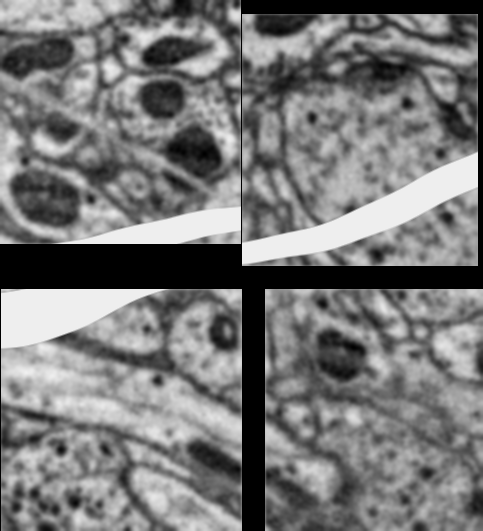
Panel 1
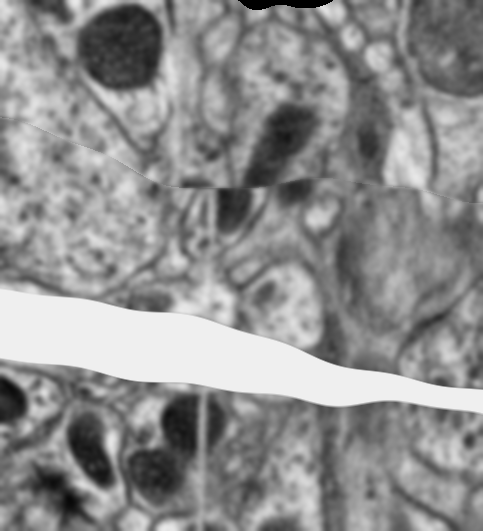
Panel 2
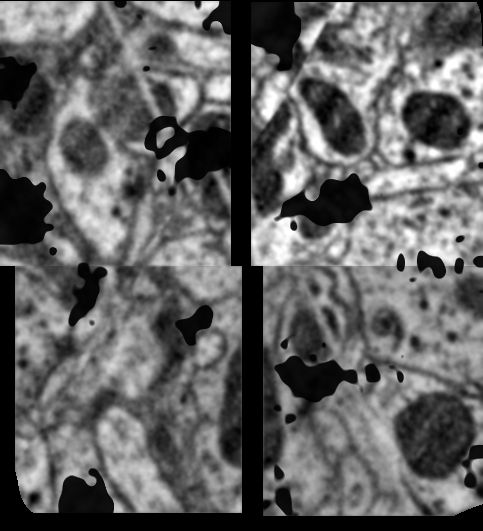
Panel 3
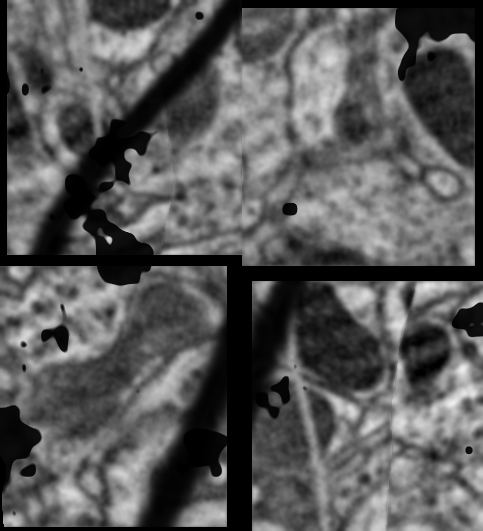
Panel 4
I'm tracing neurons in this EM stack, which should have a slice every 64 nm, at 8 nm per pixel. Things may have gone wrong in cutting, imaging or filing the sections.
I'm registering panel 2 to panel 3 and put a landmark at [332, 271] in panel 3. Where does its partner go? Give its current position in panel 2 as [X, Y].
[181, 252]

